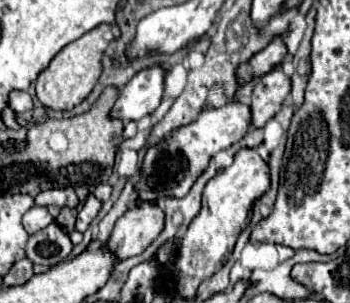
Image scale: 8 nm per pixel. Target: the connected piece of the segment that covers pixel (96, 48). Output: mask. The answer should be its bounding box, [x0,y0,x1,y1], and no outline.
[35,25,121,109]

